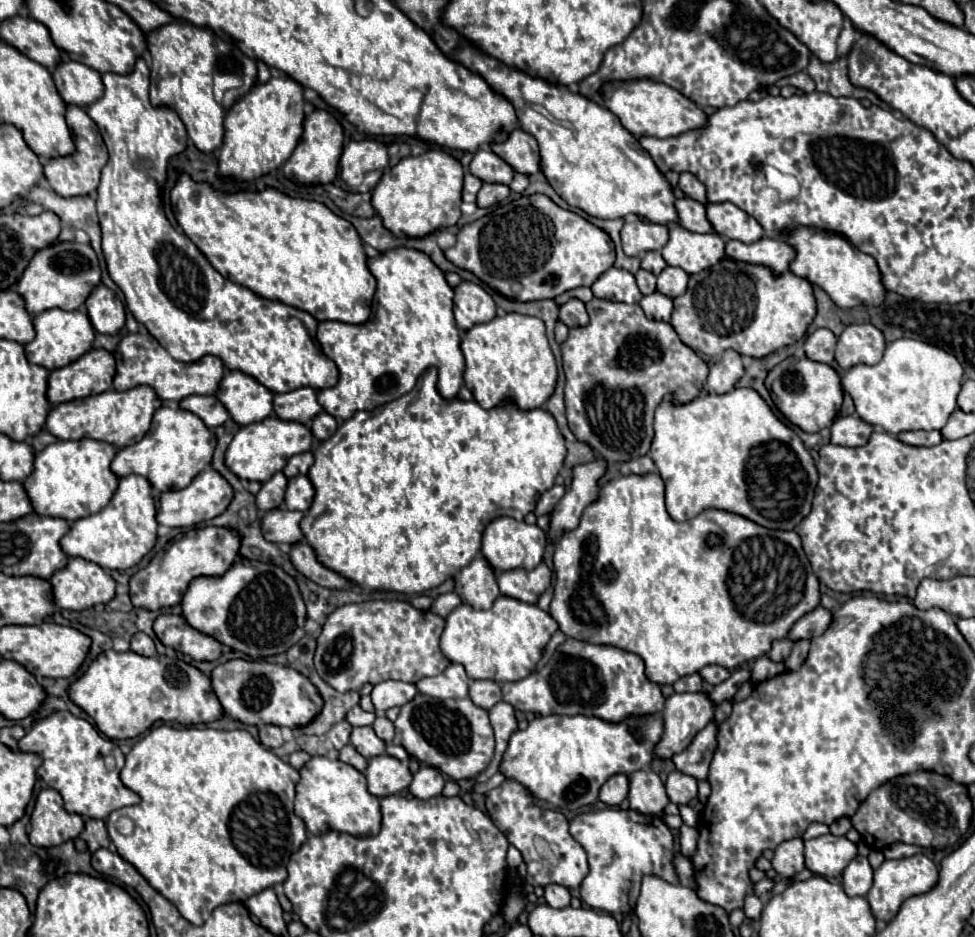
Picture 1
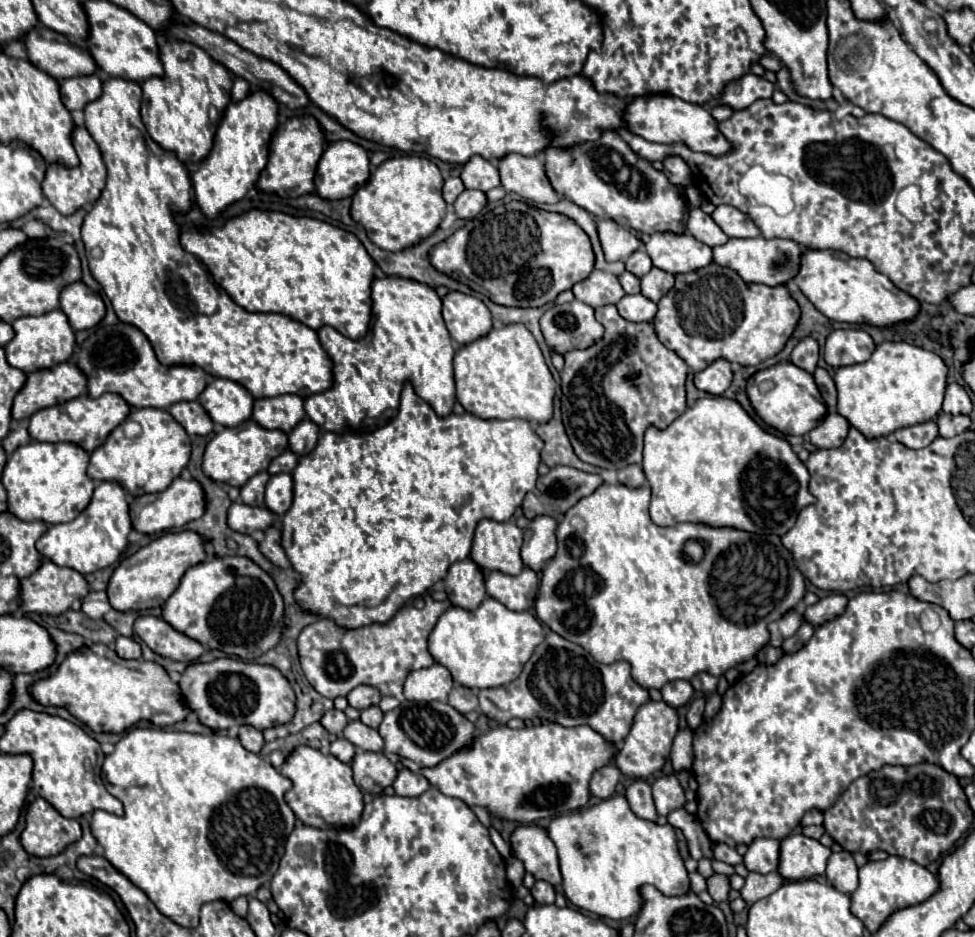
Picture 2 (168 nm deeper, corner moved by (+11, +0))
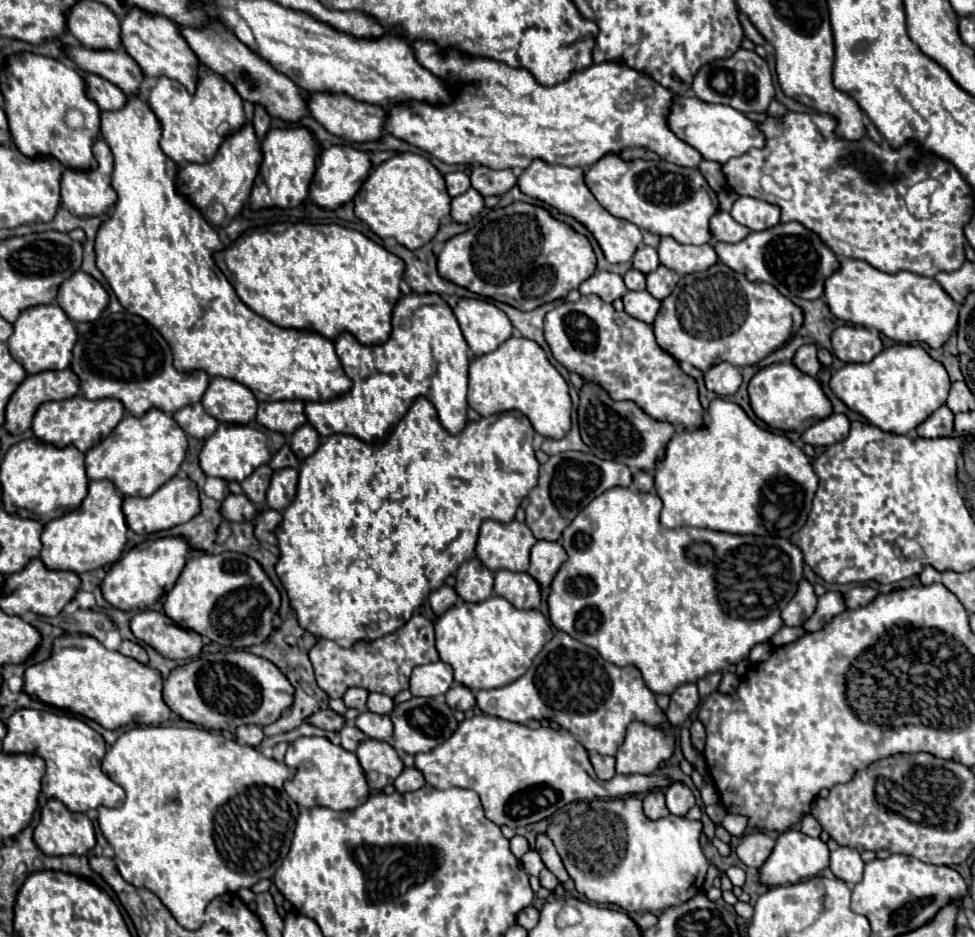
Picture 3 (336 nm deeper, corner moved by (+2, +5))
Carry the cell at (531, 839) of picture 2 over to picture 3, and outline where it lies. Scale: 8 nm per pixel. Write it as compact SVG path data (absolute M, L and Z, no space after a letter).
M539 834L539 836L537 836L537 840L535 840L535 850L539 852L543 864L559 878L559 882L569 880L569 874L567 874L567 870L565 870L565 866L563 866L563 862L561 862L561 858L559 858L553 842L551 842L545 834Z

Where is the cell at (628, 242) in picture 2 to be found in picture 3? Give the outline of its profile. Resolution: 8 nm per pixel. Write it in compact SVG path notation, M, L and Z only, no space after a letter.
M533 160L517 178L517 186L521 188L521 192L525 192L531 198L543 200L549 206L555 206L559 212L569 214L573 218L577 218L579 222L583 222L593 236L597 238L607 262L615 264L615 262L627 262L633 258L635 250L639 248L643 234L641 228L631 224L629 220L623 218L615 218L611 216L597 200L595 196L589 192L589 188L583 182L583 168L567 168L567 166L551 166L543 160Z

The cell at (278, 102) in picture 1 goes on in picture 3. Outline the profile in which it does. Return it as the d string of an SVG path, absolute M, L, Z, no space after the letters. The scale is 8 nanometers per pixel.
M245 122L237 132L229 134L221 148L217 150L215 158L207 164L201 166L183 166L179 170L177 182L181 182L181 192L189 196L189 200L199 208L199 210L207 210L211 204L221 204L227 212L229 218L225 220L233 220L233 216L237 216L243 208L243 204L249 200L251 196L251 188L253 188L253 180L259 174L259 166L263 162L263 152L261 152L261 142L259 138L255 138L255 128L251 126L251 122Z

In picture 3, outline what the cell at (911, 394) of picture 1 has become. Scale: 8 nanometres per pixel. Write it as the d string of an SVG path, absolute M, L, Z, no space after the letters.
M893 344L871 362L845 364L831 376L831 390L847 408L859 412L879 430L893 434L909 434L915 430L929 414L945 404L949 386L945 366L917 344Z

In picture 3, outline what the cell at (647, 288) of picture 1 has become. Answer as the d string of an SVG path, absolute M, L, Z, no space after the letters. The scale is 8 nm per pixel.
M629 270L625 276L623 276L623 280L625 280L625 286L629 288L629 290L645 290L645 274L643 272L639 272L639 270Z

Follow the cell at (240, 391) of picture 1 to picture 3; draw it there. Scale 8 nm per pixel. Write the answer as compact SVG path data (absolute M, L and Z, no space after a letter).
M213 378L203 396L203 408L219 422L247 424L255 418L257 400L247 386L229 378Z

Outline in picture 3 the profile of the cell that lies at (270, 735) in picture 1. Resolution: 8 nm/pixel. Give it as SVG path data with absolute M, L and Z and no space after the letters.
M239 726L237 740L247 746L259 746L263 742L263 730L261 726Z

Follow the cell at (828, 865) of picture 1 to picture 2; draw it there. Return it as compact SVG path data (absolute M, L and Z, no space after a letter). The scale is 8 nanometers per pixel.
M792 833L780 841L780 863L778 873L784 881L800 881L800 879L812 879L814 875L822 875L826 869L826 861L830 857L830 849L820 845L816 839L804 837L802 833Z

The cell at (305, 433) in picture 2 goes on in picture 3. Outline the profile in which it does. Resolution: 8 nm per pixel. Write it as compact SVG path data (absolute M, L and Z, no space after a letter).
M307 422L303 426L299 426L293 436L291 436L291 450L303 460L307 456L311 456L319 446L319 432Z

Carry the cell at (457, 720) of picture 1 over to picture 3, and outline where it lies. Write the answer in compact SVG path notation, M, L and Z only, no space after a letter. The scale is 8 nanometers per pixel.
M411 698L411 700L407 700L407 702L401 702L401 704L397 704L395 708L393 708L393 712L391 712L391 722L393 722L393 726L395 726L395 732L393 732L393 748L399 752L399 750L403 750L403 752L407 752L407 754L419 754L419 752L429 752L429 750L433 750L435 746L439 746L439 744L443 744L447 738L451 738L451 734L455 734L455 730L457 730L457 726L459 726L459 722L455 720L455 716L453 716L453 710L447 706L447 702L443 700L443 698Z

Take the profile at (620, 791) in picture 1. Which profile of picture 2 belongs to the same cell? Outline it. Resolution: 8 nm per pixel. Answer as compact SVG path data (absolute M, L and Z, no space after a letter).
M612 763L610 765L604 765L600 767L598 771L594 771L592 779L590 779L590 791L594 797L600 797L600 799L608 799L614 795L614 789L616 789L616 783L620 781L620 771L618 767L614 767Z

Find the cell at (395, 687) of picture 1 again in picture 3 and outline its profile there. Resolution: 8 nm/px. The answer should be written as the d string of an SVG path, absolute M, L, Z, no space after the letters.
M351 688L351 690L345 692L343 702L345 702L347 708L359 708L361 712L365 712L367 710L367 696L369 696L367 690L363 690L363 688Z

